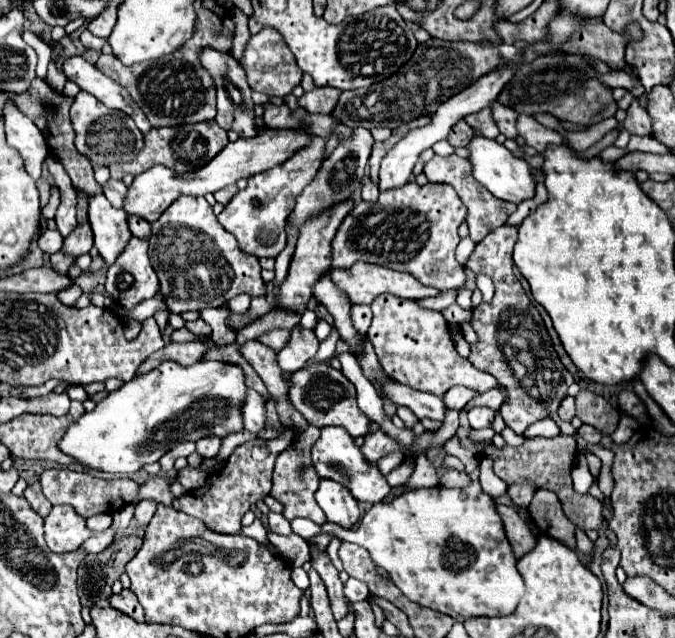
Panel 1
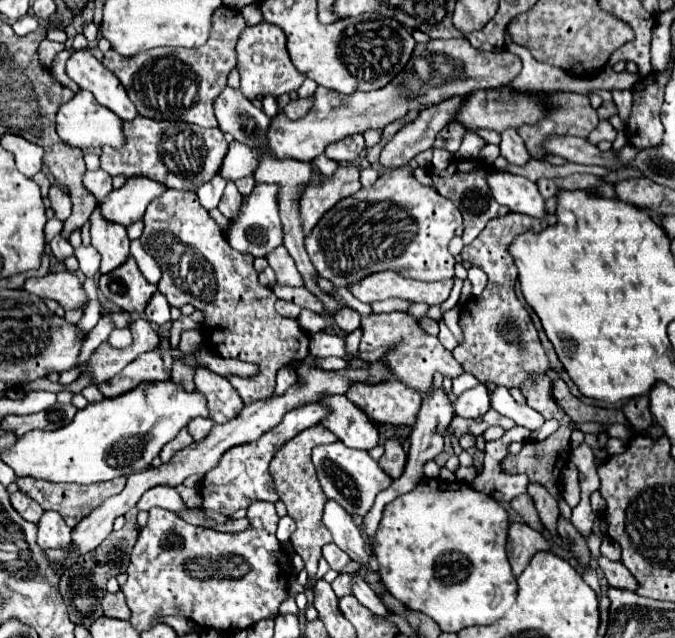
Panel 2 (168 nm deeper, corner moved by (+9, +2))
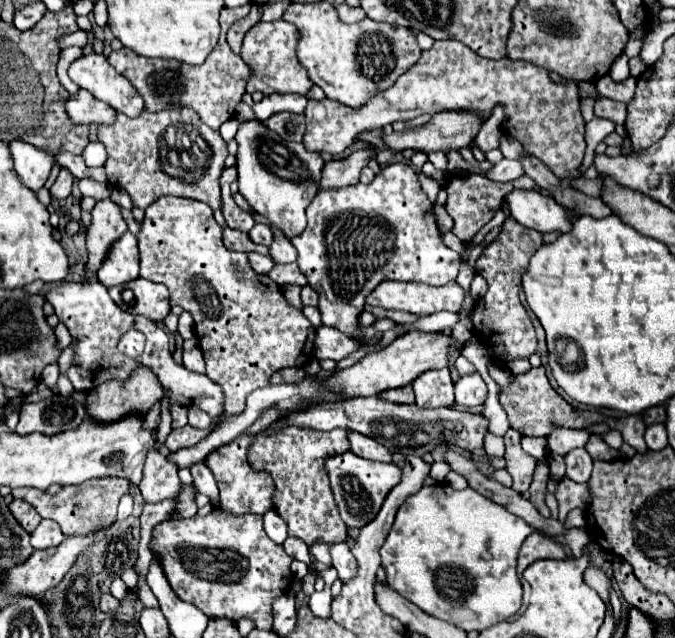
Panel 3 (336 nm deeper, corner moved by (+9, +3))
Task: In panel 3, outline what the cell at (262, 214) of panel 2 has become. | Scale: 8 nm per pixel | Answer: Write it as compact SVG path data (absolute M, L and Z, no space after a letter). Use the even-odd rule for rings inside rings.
M256 224L250 232L248 232L250 240L256 242L256 244L264 244L264 246L270 246L272 240L274 240L274 234L272 230L268 228L268 224Z

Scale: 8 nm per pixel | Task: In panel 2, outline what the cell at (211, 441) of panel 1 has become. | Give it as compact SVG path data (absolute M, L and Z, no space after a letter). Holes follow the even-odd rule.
M194 417L194 421L190 421L190 425L188 425L188 433L194 437L194 441L202 441L208 435L208 431L212 429L212 425L214 425L214 421L208 417L206 419Z

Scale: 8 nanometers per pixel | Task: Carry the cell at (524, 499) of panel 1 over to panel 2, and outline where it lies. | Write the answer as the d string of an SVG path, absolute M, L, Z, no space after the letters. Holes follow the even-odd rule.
M512 427L502 435L502 439L486 443L486 457L484 457L484 469L482 473L472 481L472 487L476 491L482 491L496 501L512 501L516 495L526 493L528 477L526 475L510 475L504 473L500 463L508 455L508 445L512 441L528 441L530 431L524 427Z

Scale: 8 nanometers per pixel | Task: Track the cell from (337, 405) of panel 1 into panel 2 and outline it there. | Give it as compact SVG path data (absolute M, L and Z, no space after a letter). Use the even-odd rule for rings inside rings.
M344 395L324 397L322 403L326 403L332 411L330 417L322 421L322 425L338 435L338 439L346 447L370 451L378 445L378 429L374 427L374 423L366 419L366 413L354 407Z

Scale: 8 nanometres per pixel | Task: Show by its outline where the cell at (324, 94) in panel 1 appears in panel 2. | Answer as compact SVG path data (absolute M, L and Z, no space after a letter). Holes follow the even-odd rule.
M308 97L308 99L296 99L296 101L290 101L282 111L284 111L284 115L288 119L300 119L300 117L304 117L308 113L308 109L310 109L312 103L314 103L312 97Z

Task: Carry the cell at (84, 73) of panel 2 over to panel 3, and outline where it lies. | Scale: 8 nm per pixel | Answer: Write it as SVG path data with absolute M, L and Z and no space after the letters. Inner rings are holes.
M84 54L72 62L68 74L72 82L88 90L94 98L110 104L116 112L136 118L144 110L142 96L138 96L136 88L118 74L102 54Z

